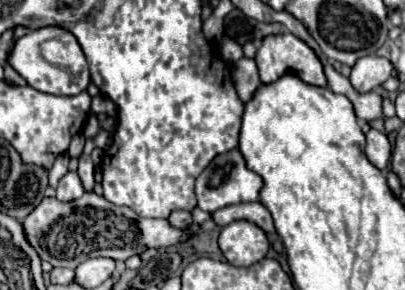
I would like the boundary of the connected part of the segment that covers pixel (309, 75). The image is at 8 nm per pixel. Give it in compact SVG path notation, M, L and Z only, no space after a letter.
M275 34L267 36L255 56L261 82L275 82L279 76L293 72L303 82L313 86L325 86L323 64L317 58L315 50L309 48L303 40L293 34Z

